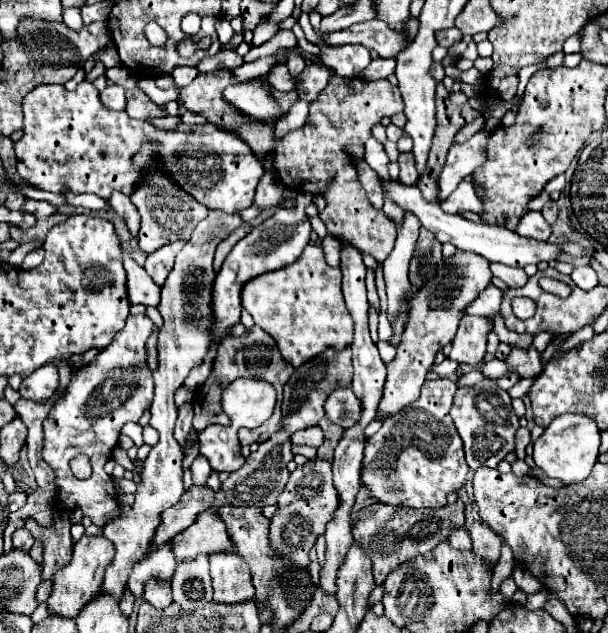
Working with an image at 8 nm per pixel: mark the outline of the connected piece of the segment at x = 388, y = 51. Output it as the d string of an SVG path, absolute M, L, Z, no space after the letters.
M368 20L360 22L344 32L334 32L324 38L324 42L332 46L344 46L344 44L362 44L366 48L374 48L380 56L392 58L400 52L400 46L404 42L398 42L398 34L394 34L382 20Z

